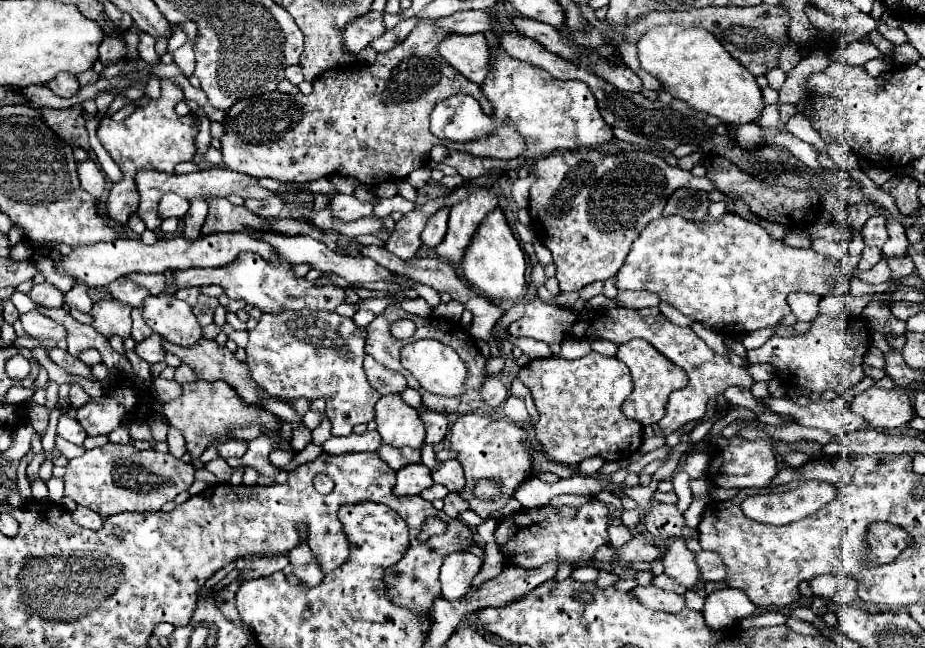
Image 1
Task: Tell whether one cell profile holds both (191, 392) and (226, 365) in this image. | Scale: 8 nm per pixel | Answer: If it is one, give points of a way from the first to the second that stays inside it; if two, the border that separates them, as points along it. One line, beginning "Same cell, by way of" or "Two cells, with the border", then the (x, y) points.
Two cells, with the border (199, 378), (210, 379), (210, 381), (225, 381), (236, 391), (242, 401), (258, 409), (265, 410)

